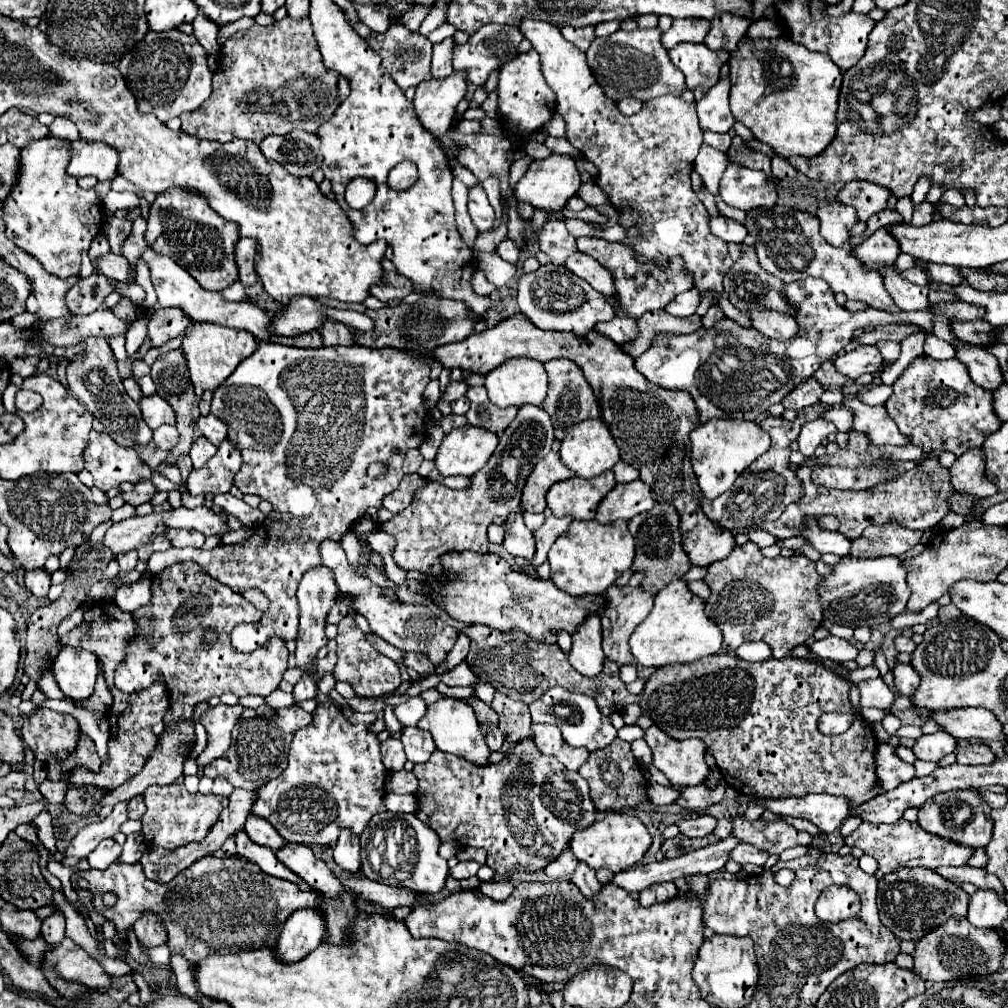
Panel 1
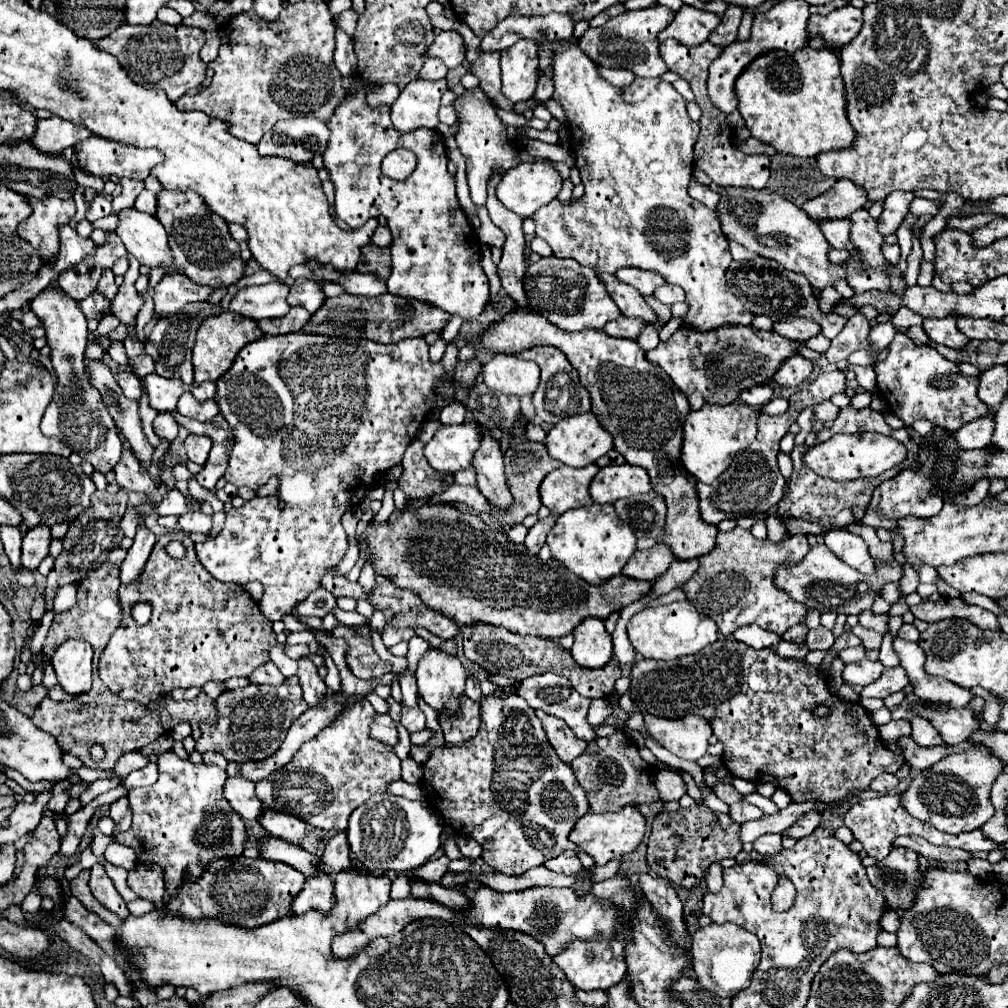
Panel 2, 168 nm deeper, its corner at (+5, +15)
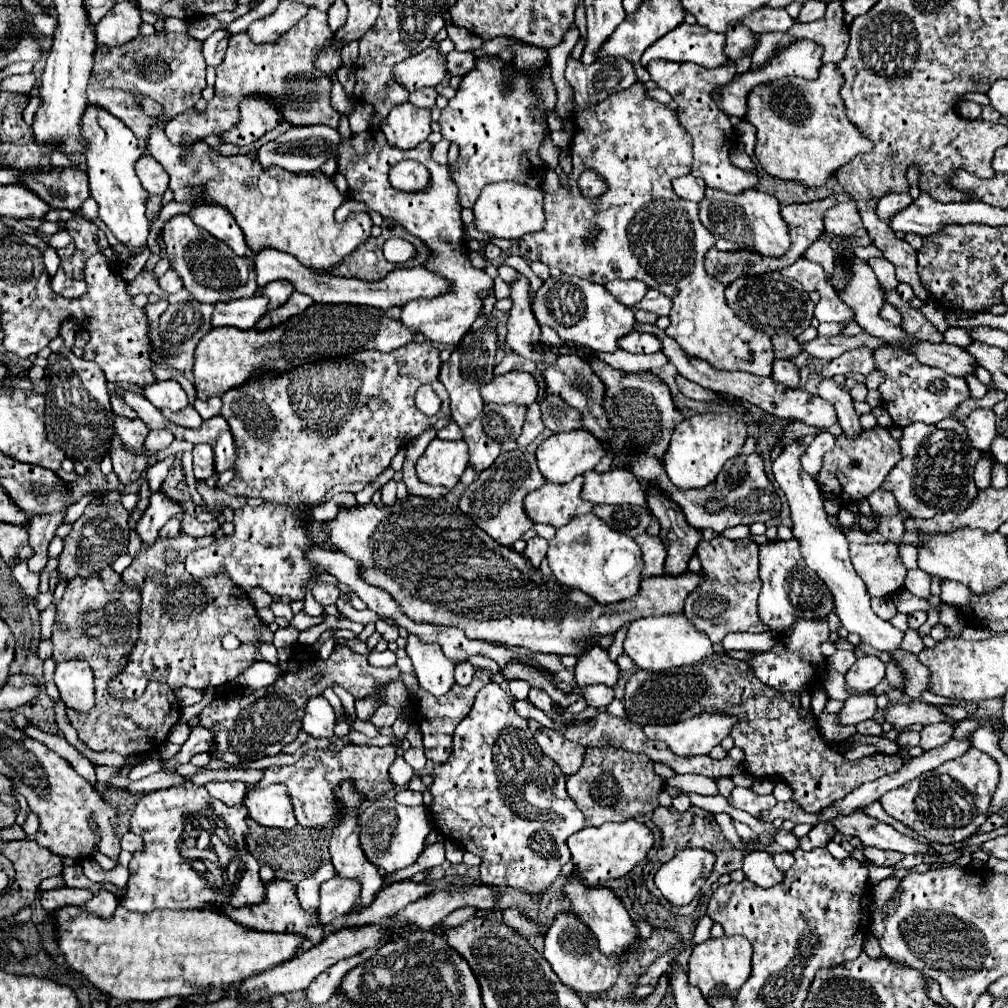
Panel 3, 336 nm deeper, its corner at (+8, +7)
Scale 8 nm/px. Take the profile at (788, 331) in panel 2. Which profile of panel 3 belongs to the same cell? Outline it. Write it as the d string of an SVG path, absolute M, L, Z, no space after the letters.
M861 332L861 334L857 334L857 336L831 336L831 338L817 336L815 340L807 342L807 344L803 346L803 350L805 350L807 354L815 356L815 358L823 358L825 362L829 362L829 360L841 356L843 352L853 350L853 348L861 348L861 346L871 348L871 350L875 352L877 348L885 348L885 346L889 346L889 344L887 344L887 340L875 338L875 336L867 334L867 332Z

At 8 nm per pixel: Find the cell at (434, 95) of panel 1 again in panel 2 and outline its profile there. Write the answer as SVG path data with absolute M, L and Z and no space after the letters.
M412 80L398 100L392 104L392 124L400 132L410 132L420 126L438 126L440 98L448 90L448 80Z

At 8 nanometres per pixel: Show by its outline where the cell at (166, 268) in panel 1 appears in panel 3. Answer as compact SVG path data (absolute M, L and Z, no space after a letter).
M87 104L81 116L81 142L85 144L83 156L87 162L91 198L99 204L101 220L129 250L143 246L149 236L149 220L145 216L149 194L141 188L141 182L135 176L135 162L143 154L135 134L111 112Z

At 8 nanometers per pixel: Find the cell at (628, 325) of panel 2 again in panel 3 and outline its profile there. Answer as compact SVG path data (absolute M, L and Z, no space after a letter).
M631 332L629 336L623 336L619 346L627 352L637 352L637 354L653 354L661 350L661 340L657 340L657 336L653 334L645 334L645 332Z

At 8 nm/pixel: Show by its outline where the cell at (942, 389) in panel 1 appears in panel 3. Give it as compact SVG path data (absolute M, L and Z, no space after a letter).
M879 348L873 354L875 354L875 366L885 372L885 382L879 386L883 404L891 414L895 426L899 428L905 428L913 422L935 424L943 418L953 416L959 402L969 398L969 388L963 378L949 376L939 368L919 364L915 356L909 352L903 352L899 348Z

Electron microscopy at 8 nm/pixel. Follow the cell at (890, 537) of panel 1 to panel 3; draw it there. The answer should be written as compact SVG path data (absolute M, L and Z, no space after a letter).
M945 418L933 426L915 422L903 430L899 444L903 458L893 472L889 472L881 488L895 494L901 510L915 518L933 518L941 512L961 512L961 508L967 508L973 496L977 496L973 470L985 452L969 444L965 426L957 418Z

